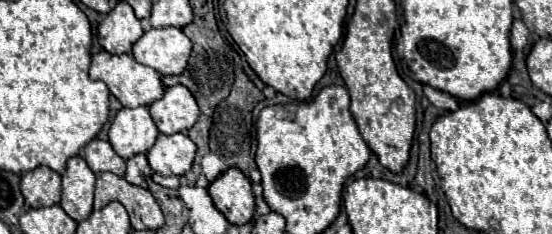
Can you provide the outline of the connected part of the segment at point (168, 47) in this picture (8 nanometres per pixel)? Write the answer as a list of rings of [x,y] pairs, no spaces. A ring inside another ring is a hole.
[[[178,27],[150,29],[134,45],[134,59],[162,75],[180,75],[192,53],[192,41]]]

